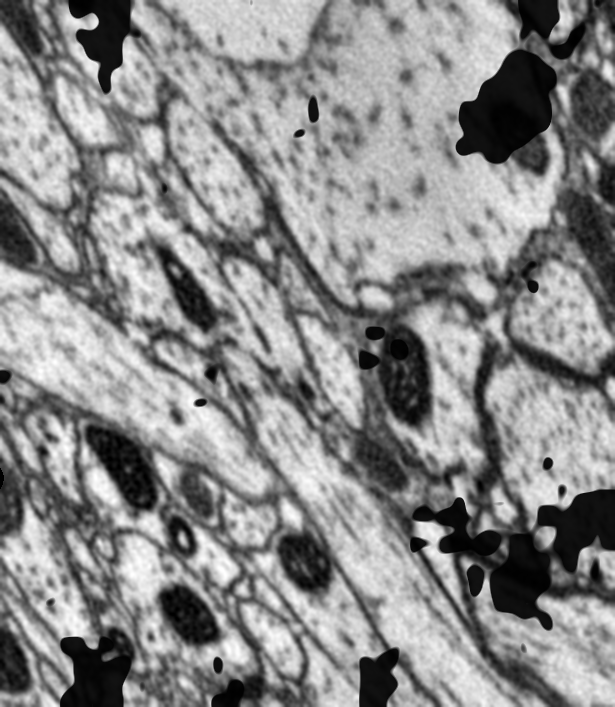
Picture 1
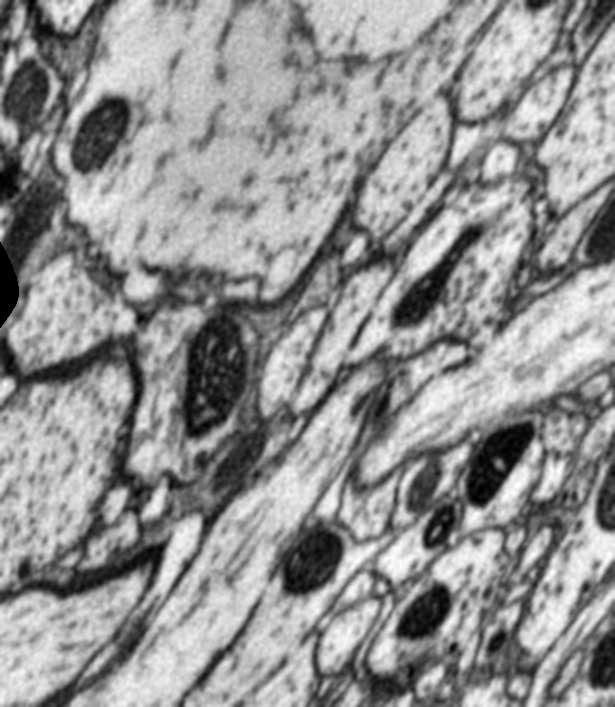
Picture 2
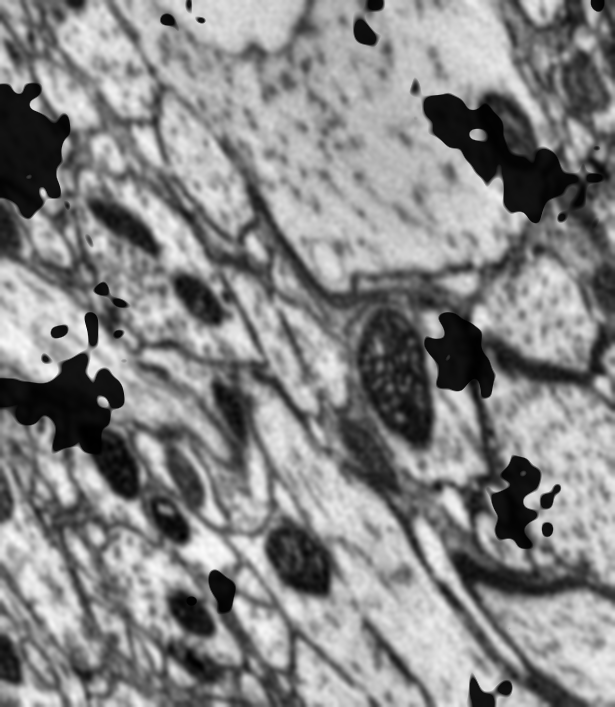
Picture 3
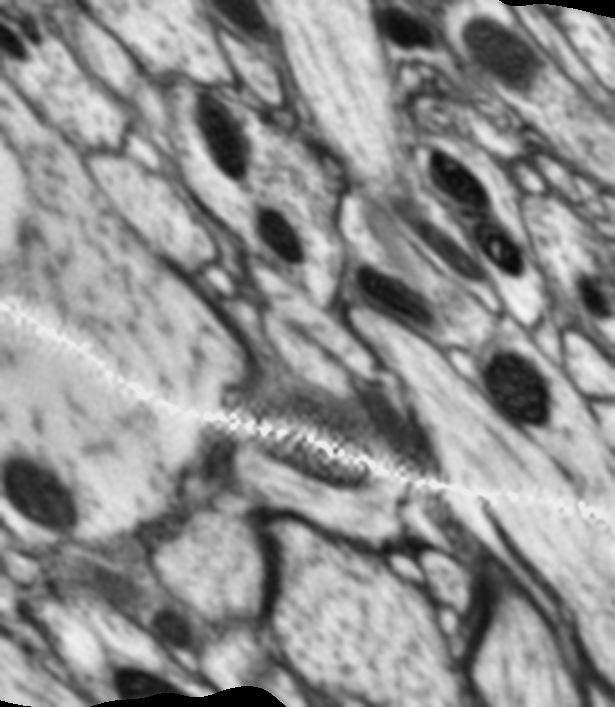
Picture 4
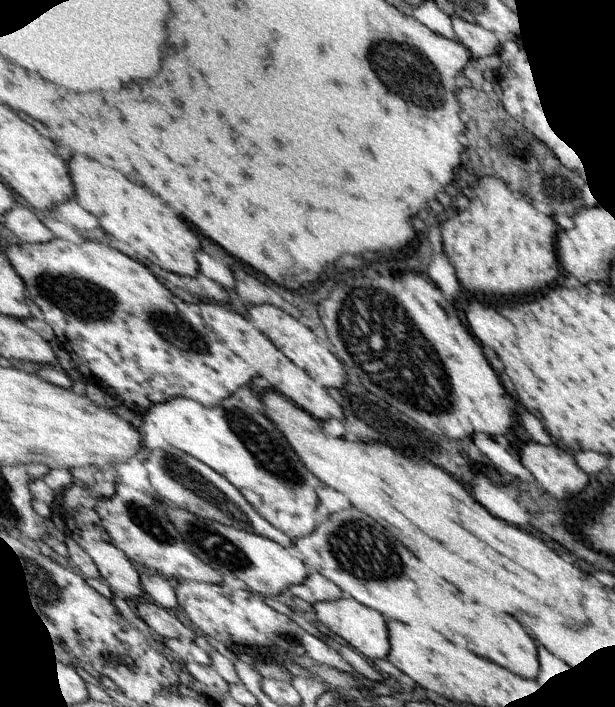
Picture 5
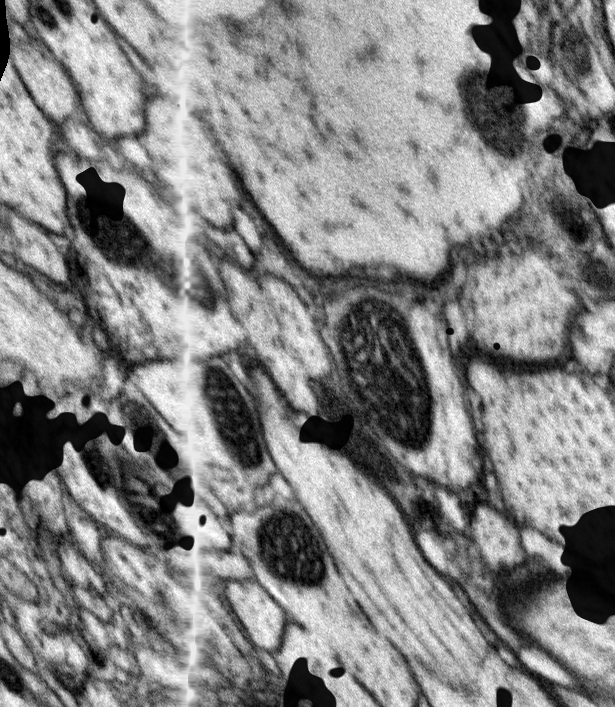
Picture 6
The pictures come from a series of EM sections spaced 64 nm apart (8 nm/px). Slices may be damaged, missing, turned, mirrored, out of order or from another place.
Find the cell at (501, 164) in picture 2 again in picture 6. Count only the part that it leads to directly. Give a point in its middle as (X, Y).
(76, 133)

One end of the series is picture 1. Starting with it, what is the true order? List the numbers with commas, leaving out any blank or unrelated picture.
1, 2, 3, 4, 5, 6

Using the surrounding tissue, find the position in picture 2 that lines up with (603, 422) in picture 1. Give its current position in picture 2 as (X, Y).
(11, 422)

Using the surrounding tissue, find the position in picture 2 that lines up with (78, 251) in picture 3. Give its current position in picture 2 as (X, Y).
(536, 251)

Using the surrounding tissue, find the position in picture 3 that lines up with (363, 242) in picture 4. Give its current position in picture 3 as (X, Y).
(186, 378)

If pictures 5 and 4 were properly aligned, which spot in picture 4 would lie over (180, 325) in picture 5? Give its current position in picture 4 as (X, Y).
(267, 234)

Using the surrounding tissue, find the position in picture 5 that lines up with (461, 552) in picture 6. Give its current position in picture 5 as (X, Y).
(524, 495)

